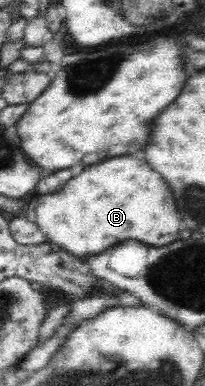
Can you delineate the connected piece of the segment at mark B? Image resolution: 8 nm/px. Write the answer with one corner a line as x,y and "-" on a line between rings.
111,157
108,161
84,169
82,175
70,179
62,189
39,194
34,198
32,215
32,220
45,235
46,241
59,245
68,253
84,260
94,258
126,239
138,239
154,247
168,245
178,239
180,231
180,217
164,181
144,161
130,157

